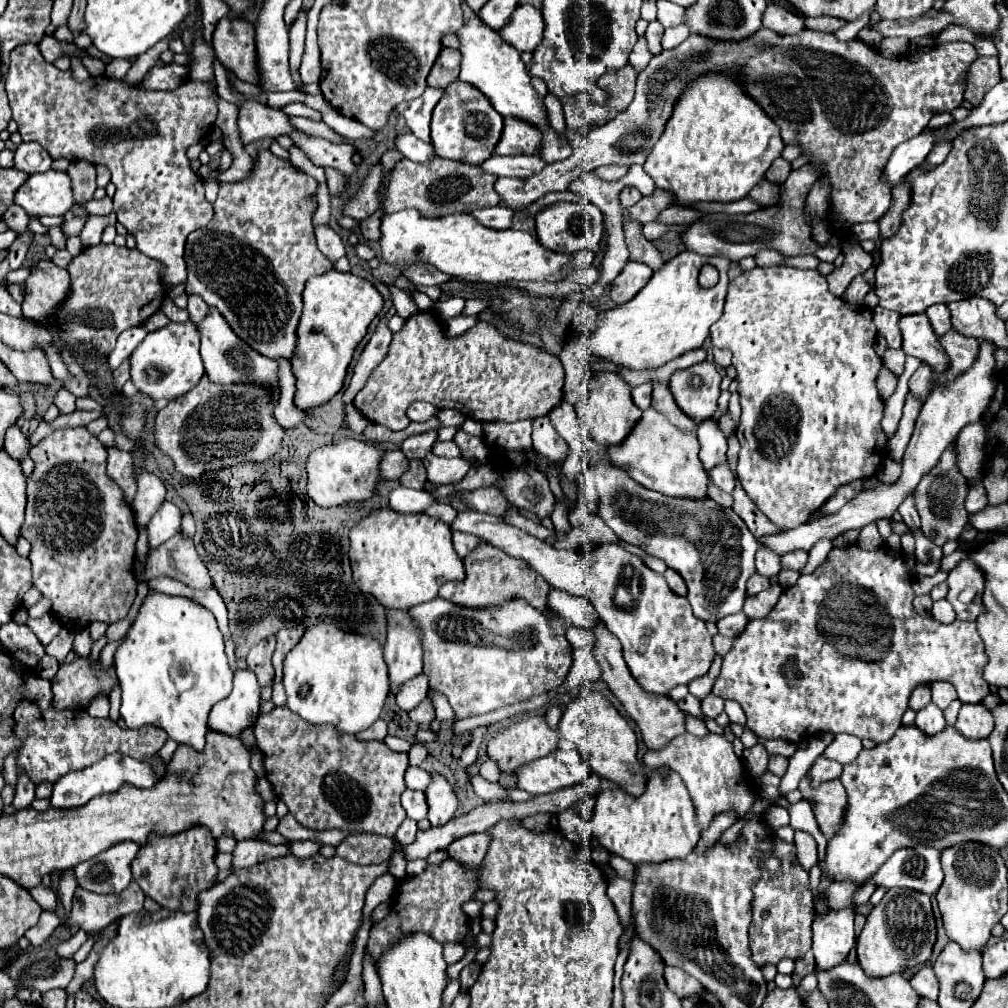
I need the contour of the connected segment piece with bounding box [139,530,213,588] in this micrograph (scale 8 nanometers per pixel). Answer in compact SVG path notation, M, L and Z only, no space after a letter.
M179 530L173 538L147 552L147 570L139 579L150 580L157 576L175 578L191 588L209 588L213 582L207 574L205 562L199 558L193 538Z

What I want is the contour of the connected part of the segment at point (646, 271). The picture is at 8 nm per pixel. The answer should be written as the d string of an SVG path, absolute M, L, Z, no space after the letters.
M629 260L625 264L625 268L621 270L621 274L611 284L611 300L615 304L623 304L623 302L631 300L641 290L641 286L645 286L649 282L651 274L653 274L653 270L647 264Z

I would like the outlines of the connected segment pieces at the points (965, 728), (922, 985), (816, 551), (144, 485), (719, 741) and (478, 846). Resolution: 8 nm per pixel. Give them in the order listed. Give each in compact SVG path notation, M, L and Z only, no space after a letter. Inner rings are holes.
M963 704L955 728L973 740L987 738L993 730L993 716L991 710L987 710L983 704Z
M923 966L917 974L913 974L913 978L909 982L919 996L925 996L929 1000L937 1000L939 984L937 984L937 978L935 978L931 966Z
M819 540L811 550L809 550L809 560L807 560L807 566L801 570L801 574L811 574L817 566L821 566L829 554L829 550L833 548L831 542L823 542Z
M143 466L135 468L137 478L137 494L133 498L133 512L137 516L139 526L147 526L153 512L161 506L161 500L165 500L165 484L151 472L147 472Z
M685 732L669 740L669 744L663 746L661 750L647 750L647 754L643 756L643 762L647 768L667 766L681 774L691 794L693 808L695 808L695 822L701 832L705 832L721 812L735 810L737 818L743 818L751 810L751 806L757 802L755 790L749 786L747 788L743 786L747 782L745 762L733 752L733 744L725 738L725 734L709 732L707 736L699 738Z
M481 832L481 834L467 834L459 840L455 840L447 852L449 858L459 862L465 868L477 868L477 864L481 864L481 856L485 856L485 844L489 844L489 838Z

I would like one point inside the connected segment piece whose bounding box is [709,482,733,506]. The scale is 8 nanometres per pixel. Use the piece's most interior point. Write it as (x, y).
(723, 498)

